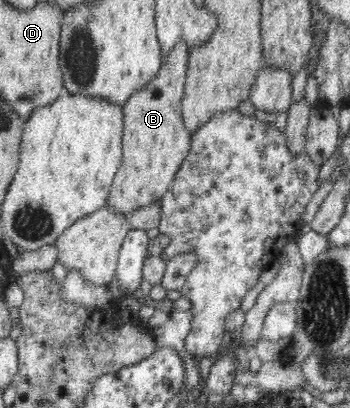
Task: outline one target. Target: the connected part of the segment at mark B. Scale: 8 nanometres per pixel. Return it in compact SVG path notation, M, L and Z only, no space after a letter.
M183 40L170 50L168 56L162 57L162 66L152 82L146 84L146 88L135 93L123 106L123 158L114 174L112 186L107 198L107 205L115 212L121 212L125 216L140 210L142 206L161 202L164 194L168 192L172 178L176 176L183 160L191 147L191 133L185 129L182 120L181 104L185 90L189 49Z

